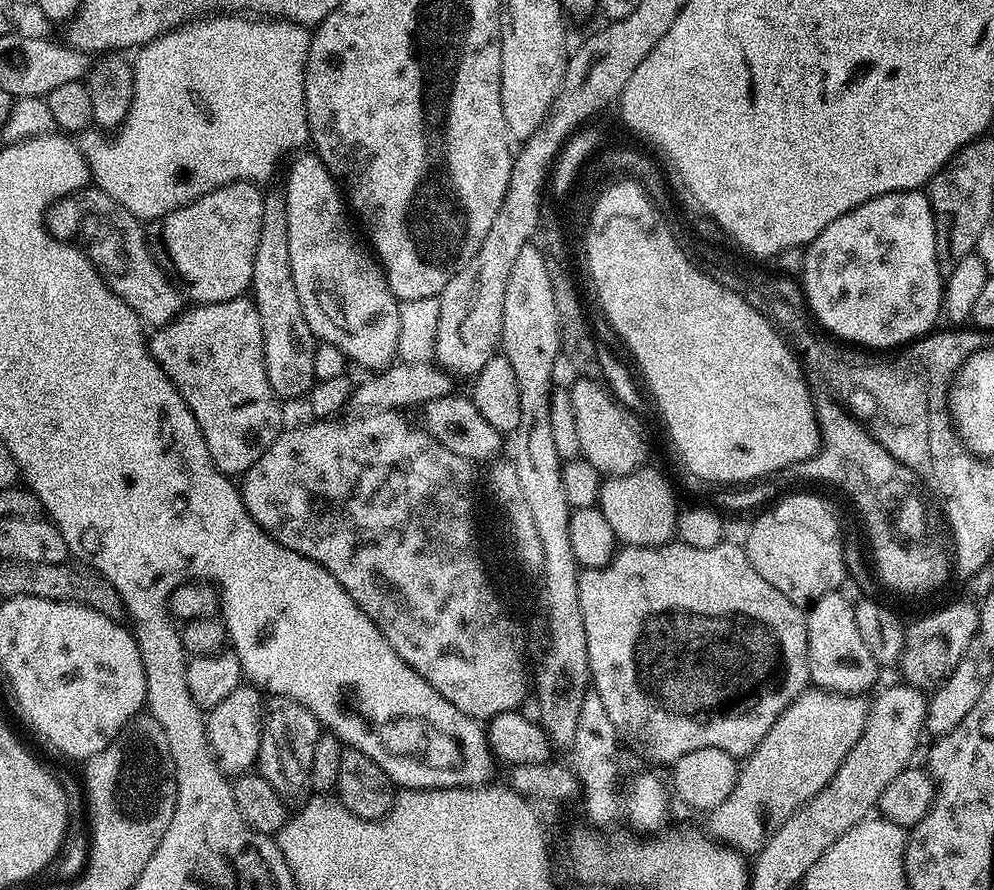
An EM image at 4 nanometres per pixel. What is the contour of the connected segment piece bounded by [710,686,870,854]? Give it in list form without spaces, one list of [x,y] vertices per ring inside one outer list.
[[[812,686],[780,715],[774,726],[770,726],[766,738],[762,738],[762,742],[758,742],[756,749],[743,761],[734,790],[726,798],[726,802],[710,812],[716,824],[720,824],[720,832],[724,832],[724,837],[739,845],[737,853],[755,854],[760,844],[766,840],[769,830],[783,824],[832,783],[834,774],[868,726],[870,704],[868,708],[863,698],[860,694],[828,692],[825,688]]]

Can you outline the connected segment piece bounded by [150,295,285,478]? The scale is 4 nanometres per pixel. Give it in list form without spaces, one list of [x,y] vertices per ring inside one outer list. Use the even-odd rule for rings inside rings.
[[[247,295],[230,302],[214,302],[192,308],[188,314],[186,312],[167,327],[155,329],[151,333],[152,356],[172,379],[172,385],[178,390],[178,394],[182,394],[186,406],[194,414],[217,470],[229,478],[236,478],[248,472],[250,466],[254,466],[254,462],[258,462],[258,458],[266,454],[268,447],[278,439],[285,427],[284,412],[276,401],[278,393],[267,377],[259,310]]]

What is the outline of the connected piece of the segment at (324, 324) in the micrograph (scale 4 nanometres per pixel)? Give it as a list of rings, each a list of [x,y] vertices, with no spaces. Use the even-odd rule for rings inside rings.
[[[300,156],[288,168],[286,181],[286,214],[289,218],[289,256],[294,286],[297,288],[305,320],[312,328],[312,335],[329,344],[339,345],[344,332],[356,332],[368,324],[368,344],[339,345],[341,354],[349,361],[364,368],[383,370],[397,359],[398,310],[400,304],[390,290],[384,269],[370,255],[369,249],[356,241],[352,224],[348,221],[346,200],[342,188],[319,156]]]

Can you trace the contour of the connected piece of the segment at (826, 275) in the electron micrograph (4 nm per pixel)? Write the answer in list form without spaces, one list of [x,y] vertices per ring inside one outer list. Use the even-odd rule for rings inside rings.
[[[920,190],[891,192],[842,214],[842,218],[834,218],[834,222],[830,222],[830,226],[826,226],[826,230],[822,230],[822,234],[818,234],[818,238],[814,238],[811,244],[807,245],[802,271],[802,289],[807,307],[814,317],[815,323],[821,329],[824,327],[826,331],[833,332],[837,337],[832,336],[837,341],[849,340],[852,343],[849,345],[852,346],[865,344],[864,348],[868,350],[896,350],[931,333],[937,327],[935,326],[936,319],[941,319],[942,316],[942,273],[936,261],[936,227],[932,217],[932,206],[927,195]]]

